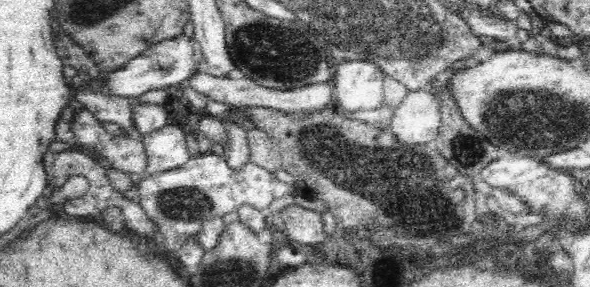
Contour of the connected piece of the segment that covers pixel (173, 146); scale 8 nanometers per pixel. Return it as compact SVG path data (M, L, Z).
M165 124L141 138L148 155L148 173L180 166L191 156L180 124Z

